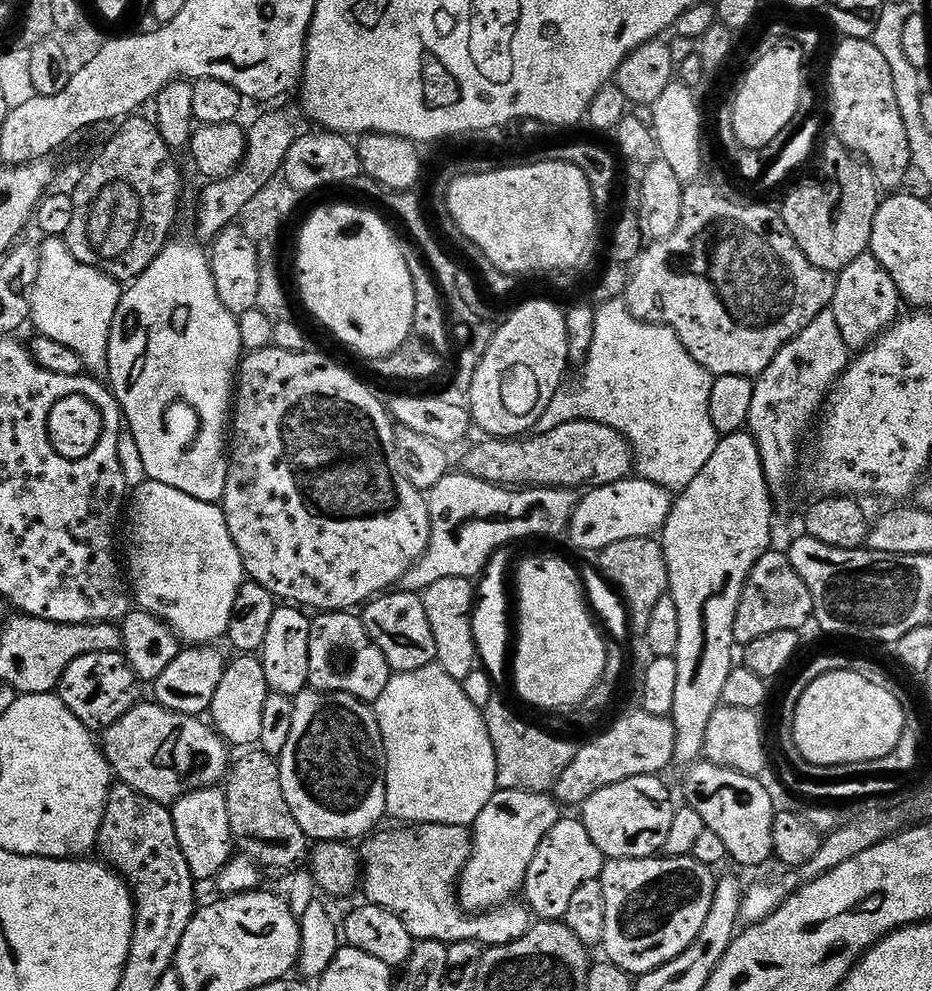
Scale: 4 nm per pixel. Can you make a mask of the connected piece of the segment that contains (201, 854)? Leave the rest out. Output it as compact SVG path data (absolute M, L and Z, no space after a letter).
M219 787L200 788L194 796L195 798L178 800L171 805L172 821L178 834L178 846L186 858L186 866L190 866L192 879L197 882L212 882L234 856L230 814L226 802L221 798L222 792Z

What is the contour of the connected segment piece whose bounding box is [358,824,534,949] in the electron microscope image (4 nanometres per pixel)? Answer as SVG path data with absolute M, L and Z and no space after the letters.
M418 824L396 826L393 832L377 831L363 841L364 849L358 855L362 865L362 892L364 900L377 904L379 908L390 910L406 926L413 941L433 940L447 946L454 944L475 944L485 949L506 946L528 933L534 917L520 902L509 902L503 908L493 908L490 912L469 914L460 907L457 885L460 875L472 853L472 834L462 826L442 826L441 824Z

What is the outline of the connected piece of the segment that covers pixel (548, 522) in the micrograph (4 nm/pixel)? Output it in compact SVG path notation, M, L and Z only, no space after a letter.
M463 470L453 471L451 474L444 476L442 482L438 482L438 486L427 489L426 499L428 502L428 509L430 510L430 542L427 550L422 554L422 558L416 563L406 575L400 579L399 587L405 592L414 592L423 594L430 586L434 586L434 582L442 582L442 578L476 578L483 573L488 566L488 559L492 557L495 552L507 549L507 544L512 544L515 540L528 540L531 536L564 536L568 530L568 523L572 520L572 515L576 509L578 496L573 489L570 488L530 488L527 490L513 490L508 486L501 486L498 484L491 484L490 482L482 482L482 478L474 478L469 476Z

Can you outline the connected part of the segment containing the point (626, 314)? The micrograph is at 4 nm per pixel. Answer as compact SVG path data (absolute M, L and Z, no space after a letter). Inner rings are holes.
M623 299L609 300L608 303L599 305L595 309L595 313L594 342L590 346L590 354L585 358L582 365L584 373L580 376L580 388L572 388L569 392L567 390L557 392L550 402L550 406L546 406L546 414L542 414L542 418L538 418L535 431L537 433L549 432L571 420L593 420L602 426L613 428L618 434L622 434L628 440L634 457L634 468L638 473L639 479L649 480L658 486L667 488L673 494L679 494L684 491L686 486L690 486L690 482L694 482L694 478L698 478L698 474L702 471L702 466L706 466L706 462L710 462L710 458L714 458L714 450L718 439L718 434L714 430L714 422L710 422L710 390L712 389L714 377L701 364L694 362L694 358L682 346L678 334L674 334L674 330L670 330L664 324L647 324L638 318L634 318Z

